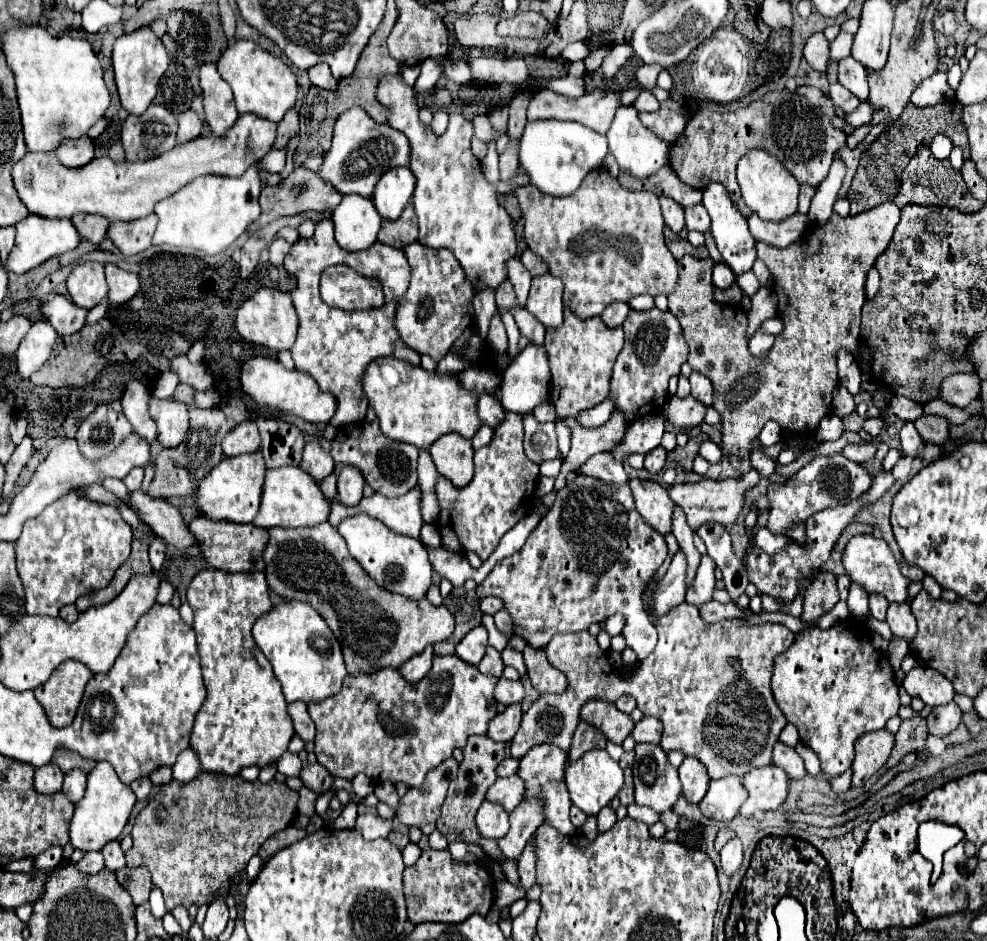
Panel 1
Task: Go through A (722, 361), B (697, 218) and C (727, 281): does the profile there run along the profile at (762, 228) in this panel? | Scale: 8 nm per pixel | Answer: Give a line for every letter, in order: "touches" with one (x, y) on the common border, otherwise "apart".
A: touches (787, 245)
B: apart
C: apart

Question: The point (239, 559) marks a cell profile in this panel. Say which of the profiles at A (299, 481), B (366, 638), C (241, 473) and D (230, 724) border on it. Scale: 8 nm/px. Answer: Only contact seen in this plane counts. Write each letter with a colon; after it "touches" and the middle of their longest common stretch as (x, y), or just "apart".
A: touches (258, 527)
B: touches (264, 548)
C: touches (226, 519)
D: touches (236, 574)

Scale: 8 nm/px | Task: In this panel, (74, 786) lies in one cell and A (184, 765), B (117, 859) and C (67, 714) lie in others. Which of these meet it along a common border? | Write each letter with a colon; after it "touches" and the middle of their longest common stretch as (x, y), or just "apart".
A: apart
B: apart
C: apart

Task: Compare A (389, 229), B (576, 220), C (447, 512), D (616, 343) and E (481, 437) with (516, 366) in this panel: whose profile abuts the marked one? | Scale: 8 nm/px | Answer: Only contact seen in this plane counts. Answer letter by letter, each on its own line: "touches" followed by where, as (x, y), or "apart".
A: apart
B: apart
C: touches (515, 412)
D: touches (549, 372)
E: apart

